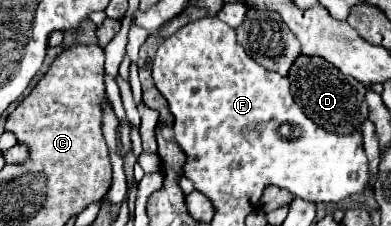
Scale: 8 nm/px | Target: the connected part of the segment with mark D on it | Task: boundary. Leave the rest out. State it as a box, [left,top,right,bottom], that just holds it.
[288,56,368,134]

